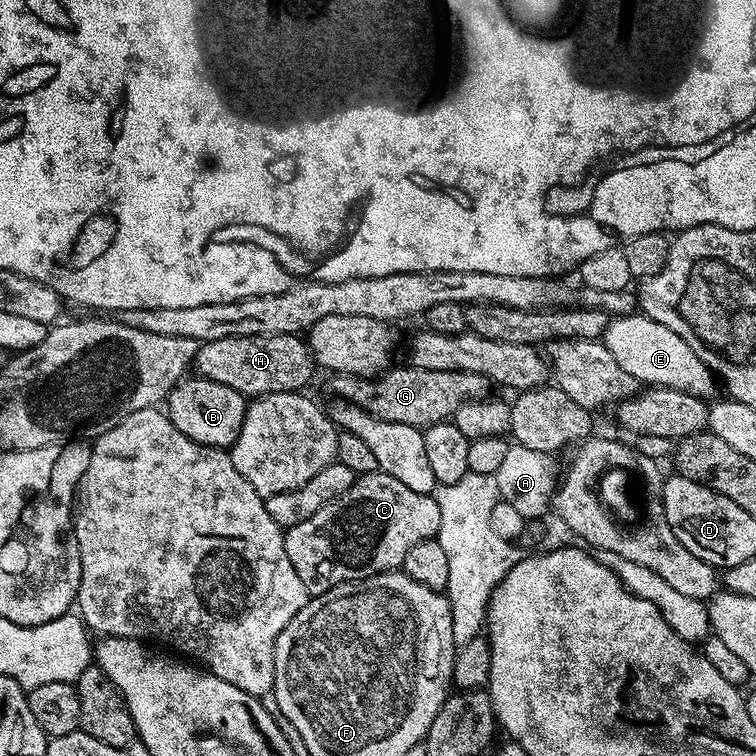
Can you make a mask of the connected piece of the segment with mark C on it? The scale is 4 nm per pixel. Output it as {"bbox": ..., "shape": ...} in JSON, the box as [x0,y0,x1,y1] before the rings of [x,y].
{"bbox":[284,472,439,597],"shape":[[[371,472],[365,476],[357,476],[346,494],[338,494],[334,502],[326,502],[318,514],[306,518],[306,522],[298,522],[298,526],[287,529],[284,534],[286,558],[290,558],[290,566],[302,578],[302,586],[306,586],[309,597],[320,596],[339,584],[348,584],[352,580],[365,580],[367,576],[377,576],[380,572],[391,572],[403,565],[410,546],[419,540],[431,540],[439,530],[439,508],[433,495],[418,494],[418,490],[410,490],[410,486],[402,486],[398,478],[385,472]]]}

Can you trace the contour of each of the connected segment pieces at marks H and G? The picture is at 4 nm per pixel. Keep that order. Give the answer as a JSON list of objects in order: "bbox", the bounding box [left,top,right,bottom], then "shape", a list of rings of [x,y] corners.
[{"bbox":[194,334,318,398],"shape":[[[274,334],[250,338],[218,338],[196,349],[194,372],[210,382],[222,382],[230,390],[238,390],[246,398],[278,394],[279,392],[304,392],[318,365],[312,359],[308,341],[303,335]]]},{"bbox":[328,366,490,430],"shape":[[[393,366],[387,372],[374,377],[336,374],[331,379],[328,388],[333,392],[333,397],[347,400],[350,404],[357,404],[374,418],[382,418],[386,422],[402,422],[406,426],[414,426],[421,430],[443,420],[451,420],[458,406],[462,406],[467,400],[485,399],[489,395],[488,388],[490,389],[490,382],[482,374],[466,374],[454,370],[422,370],[411,366],[405,368]]]}]

